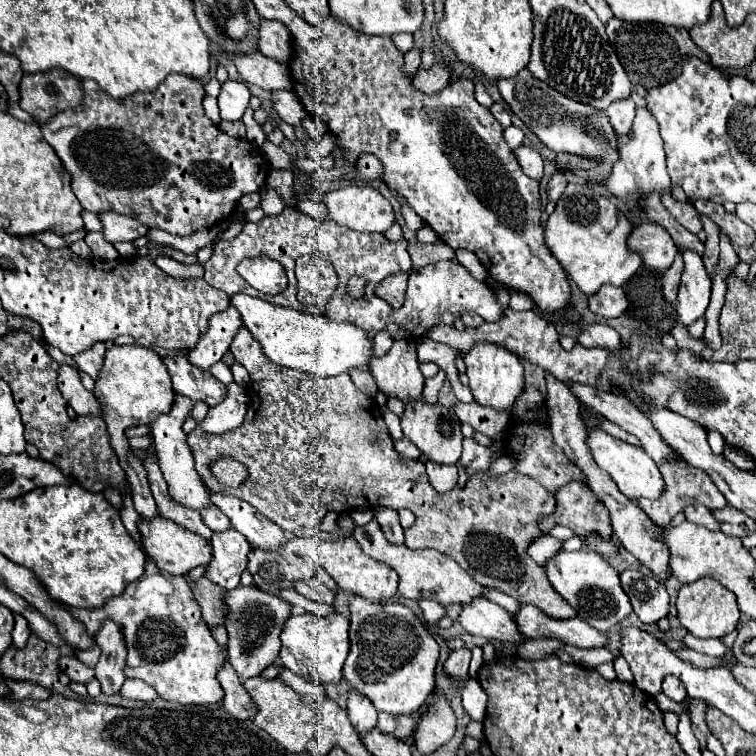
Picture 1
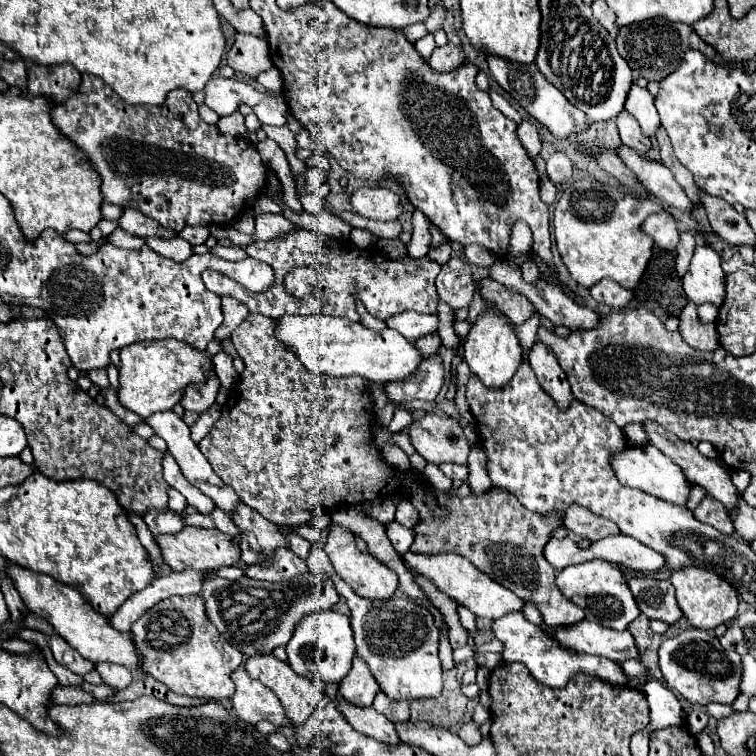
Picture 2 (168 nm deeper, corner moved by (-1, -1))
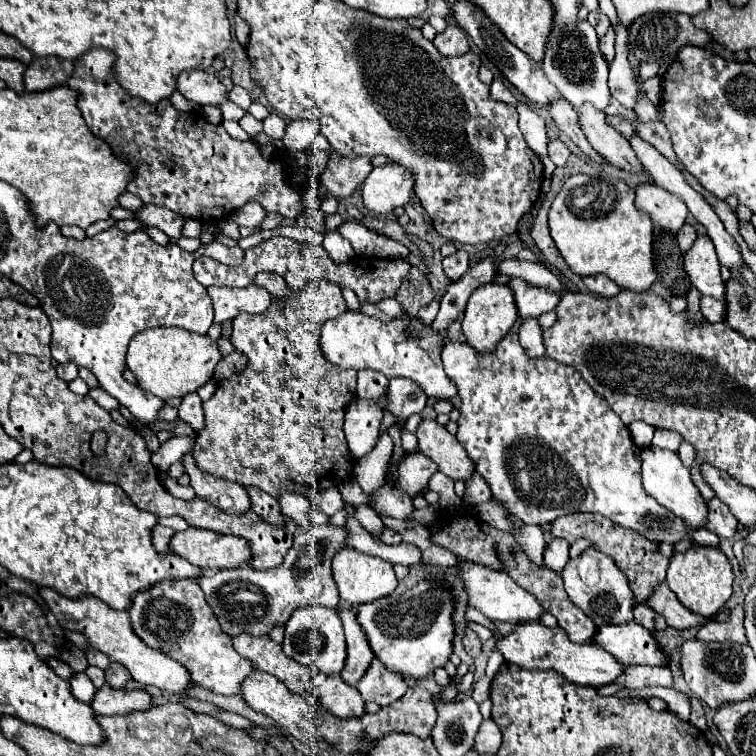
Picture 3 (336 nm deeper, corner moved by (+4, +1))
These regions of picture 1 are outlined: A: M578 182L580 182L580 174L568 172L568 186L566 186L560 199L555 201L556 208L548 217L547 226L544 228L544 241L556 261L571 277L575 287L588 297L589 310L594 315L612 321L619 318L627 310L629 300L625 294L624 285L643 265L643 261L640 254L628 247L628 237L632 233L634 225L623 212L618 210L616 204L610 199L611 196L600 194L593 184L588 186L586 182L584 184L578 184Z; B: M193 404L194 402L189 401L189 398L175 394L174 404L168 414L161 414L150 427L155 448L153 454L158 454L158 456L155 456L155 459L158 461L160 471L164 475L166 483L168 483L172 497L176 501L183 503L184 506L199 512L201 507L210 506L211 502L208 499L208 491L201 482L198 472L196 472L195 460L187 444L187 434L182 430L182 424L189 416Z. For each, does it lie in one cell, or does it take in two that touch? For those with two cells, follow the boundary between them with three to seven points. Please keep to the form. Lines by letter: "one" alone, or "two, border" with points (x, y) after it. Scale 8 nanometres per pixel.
A: two, border (623, 287), (612, 283), (604, 283), (588, 297)
B: one

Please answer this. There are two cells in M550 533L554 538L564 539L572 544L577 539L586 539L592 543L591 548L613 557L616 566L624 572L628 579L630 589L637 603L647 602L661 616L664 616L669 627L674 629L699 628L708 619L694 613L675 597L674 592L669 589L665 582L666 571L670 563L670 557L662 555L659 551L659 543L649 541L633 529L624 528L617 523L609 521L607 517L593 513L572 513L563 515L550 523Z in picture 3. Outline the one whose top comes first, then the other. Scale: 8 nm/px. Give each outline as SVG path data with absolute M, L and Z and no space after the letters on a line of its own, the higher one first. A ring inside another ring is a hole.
M572 513L563 515L550 523L550 533L554 538L564 539L572 544L577 539L586 539L592 543L591 548L613 557L616 566L624 572L630 589L637 603L648 602L657 585L665 583L665 575L670 563L670 557L662 555L659 543L649 541L633 529L624 528L609 521L607 517L593 513Z
M666 582L656 586L648 598L647 605L664 616L669 627L674 629L699 628L708 621L704 616L682 605Z

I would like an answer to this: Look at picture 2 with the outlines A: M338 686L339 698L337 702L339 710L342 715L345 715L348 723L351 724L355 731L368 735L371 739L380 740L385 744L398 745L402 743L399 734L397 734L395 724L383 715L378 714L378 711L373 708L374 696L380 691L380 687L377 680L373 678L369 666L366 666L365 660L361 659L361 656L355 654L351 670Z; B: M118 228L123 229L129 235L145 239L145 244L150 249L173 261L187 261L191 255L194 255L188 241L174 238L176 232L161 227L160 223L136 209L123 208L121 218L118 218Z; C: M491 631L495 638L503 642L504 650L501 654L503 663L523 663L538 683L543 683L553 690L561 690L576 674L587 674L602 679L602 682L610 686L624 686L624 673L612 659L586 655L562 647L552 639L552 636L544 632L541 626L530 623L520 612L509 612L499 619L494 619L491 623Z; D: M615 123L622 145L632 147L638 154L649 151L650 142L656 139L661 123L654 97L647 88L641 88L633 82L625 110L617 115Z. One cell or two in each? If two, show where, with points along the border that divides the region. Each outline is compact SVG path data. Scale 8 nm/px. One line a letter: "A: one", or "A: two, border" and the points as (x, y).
A: two, border (339, 697), (357, 706), (372, 706)
B: two, border (173, 238), (150, 236), (145, 239)
C: one
D: two, border (625, 110), (637, 121), (640, 132), (649, 143)

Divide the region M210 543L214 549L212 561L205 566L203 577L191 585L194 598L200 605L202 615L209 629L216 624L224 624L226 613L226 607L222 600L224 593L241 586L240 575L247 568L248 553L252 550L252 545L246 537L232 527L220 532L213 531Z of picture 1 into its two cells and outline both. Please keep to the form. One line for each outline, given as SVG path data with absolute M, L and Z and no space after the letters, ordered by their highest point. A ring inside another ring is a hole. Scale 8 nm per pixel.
M228 527L224 531L213 531L210 543L214 553L203 577L224 591L241 586L240 575L247 568L248 553L252 550L250 542L238 530Z
M199 578L198 581L191 585L192 593L195 600L200 605L202 615L209 629L216 624L224 624L226 607L223 596L224 589L218 585L213 585L207 578Z

